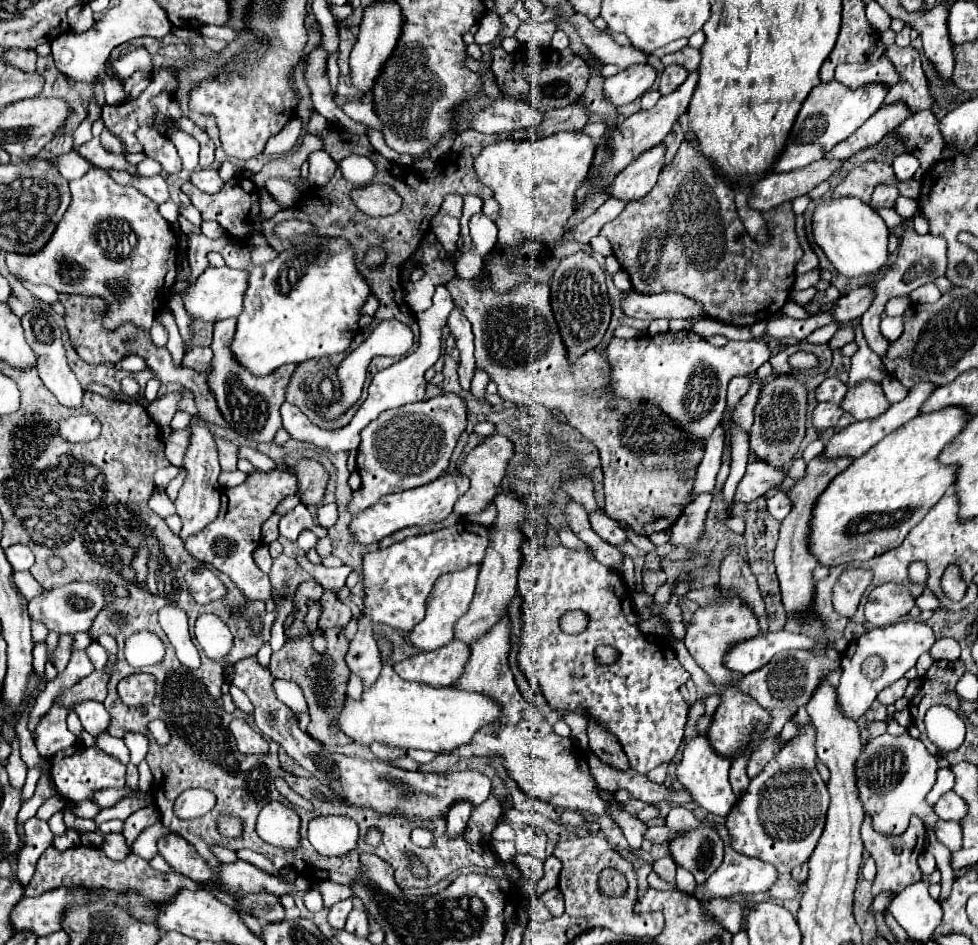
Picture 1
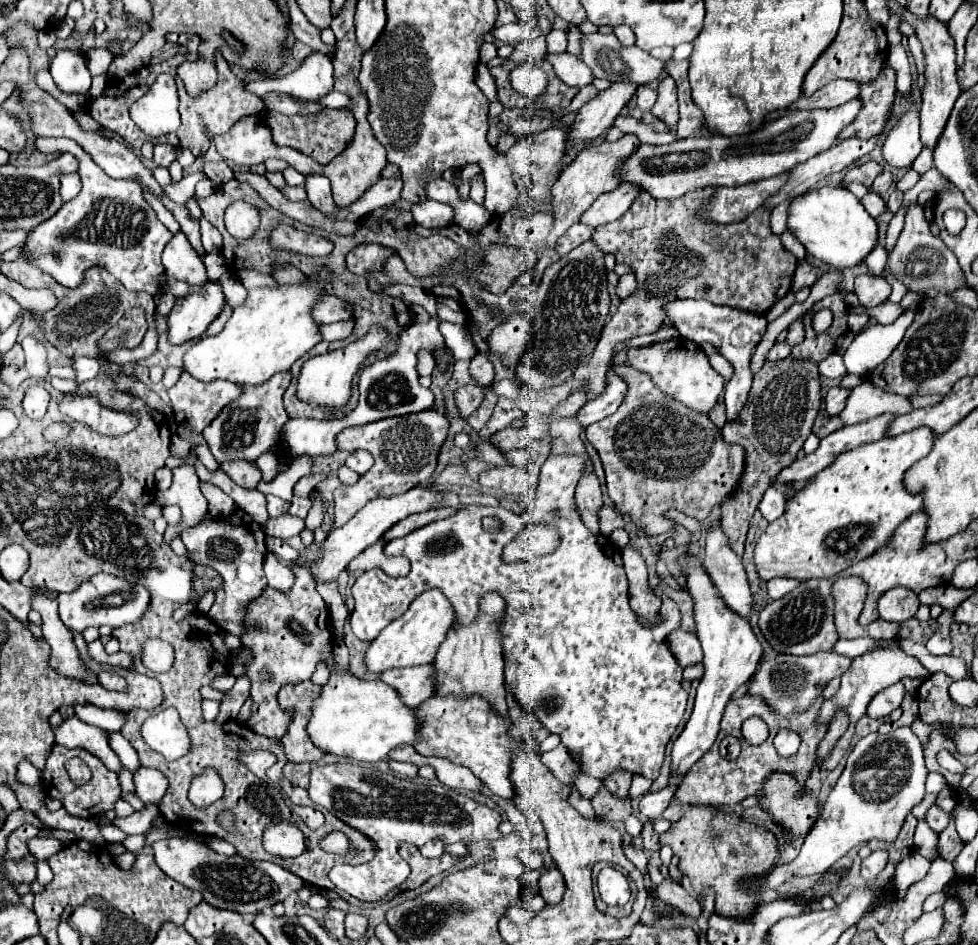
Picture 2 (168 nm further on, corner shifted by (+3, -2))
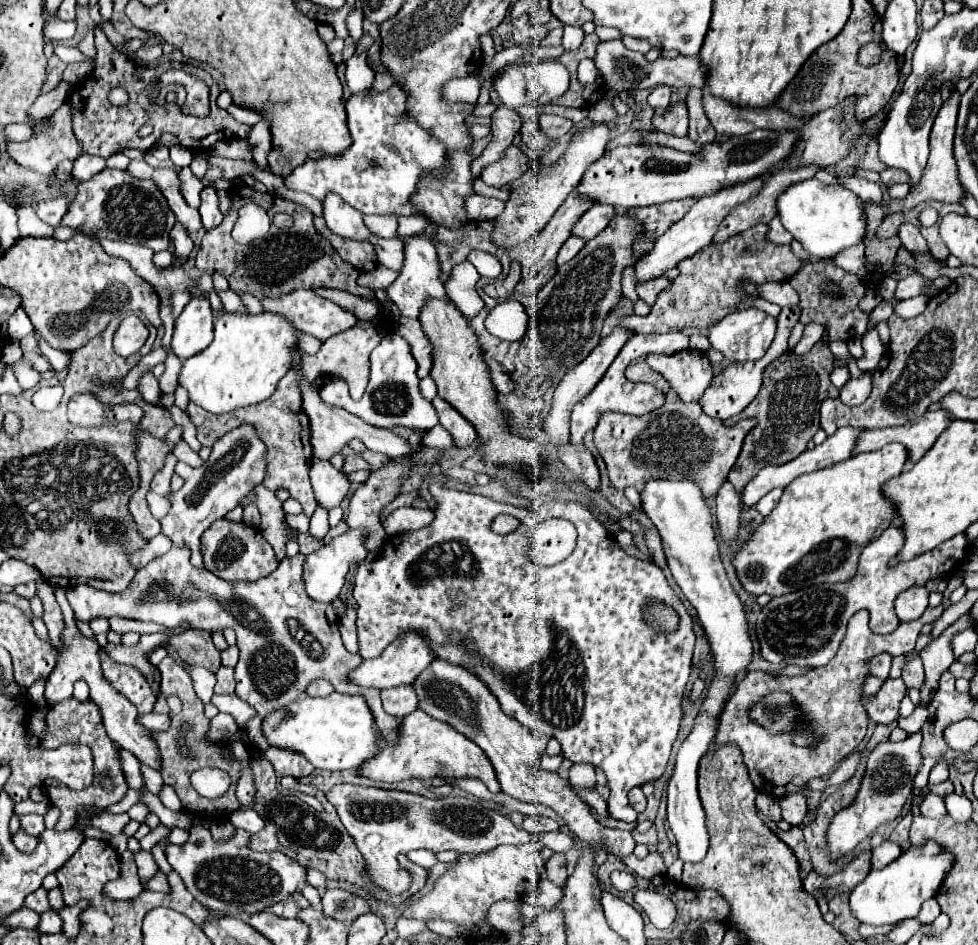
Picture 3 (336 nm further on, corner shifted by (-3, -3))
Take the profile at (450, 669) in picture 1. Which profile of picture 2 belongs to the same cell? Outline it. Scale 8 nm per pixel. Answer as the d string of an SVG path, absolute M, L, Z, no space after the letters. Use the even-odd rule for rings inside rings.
M431 665L391 669L379 679L393 687L407 707L417 707L435 695L435 685L431 685Z

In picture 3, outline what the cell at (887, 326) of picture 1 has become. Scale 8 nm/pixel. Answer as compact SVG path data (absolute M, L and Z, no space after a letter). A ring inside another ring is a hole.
M873 328L871 332L867 332L863 336L863 356L857 358L857 366L865 372L871 372L871 370L877 368L883 354L887 354L887 352L889 352L889 346L881 342L877 330Z

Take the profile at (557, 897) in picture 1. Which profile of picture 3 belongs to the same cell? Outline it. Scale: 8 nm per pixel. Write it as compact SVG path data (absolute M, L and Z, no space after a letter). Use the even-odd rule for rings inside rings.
M553 854L553 856L547 860L545 870L547 870L547 878L549 878L555 886L563 888L565 880L567 880L567 870L565 870L565 854Z

